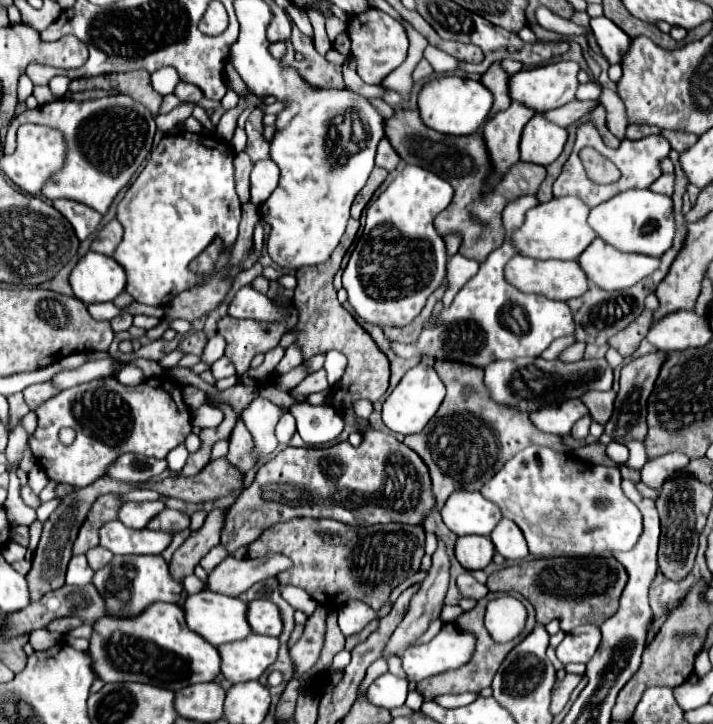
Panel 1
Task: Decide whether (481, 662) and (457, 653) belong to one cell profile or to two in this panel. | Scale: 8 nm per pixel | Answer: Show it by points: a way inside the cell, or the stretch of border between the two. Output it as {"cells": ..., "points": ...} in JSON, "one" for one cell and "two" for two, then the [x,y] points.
{"cells":"two","points":[[417,683],[425,680],[425,678],[436,676],[441,672],[460,668],[471,661],[475,651],[475,637],[470,632],[461,630],[454,623]]}

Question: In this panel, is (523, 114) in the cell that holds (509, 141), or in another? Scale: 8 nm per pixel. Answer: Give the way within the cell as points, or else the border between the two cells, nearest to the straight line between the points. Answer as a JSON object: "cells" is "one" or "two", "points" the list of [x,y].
{"cells":"one","points":[[517,128]]}

